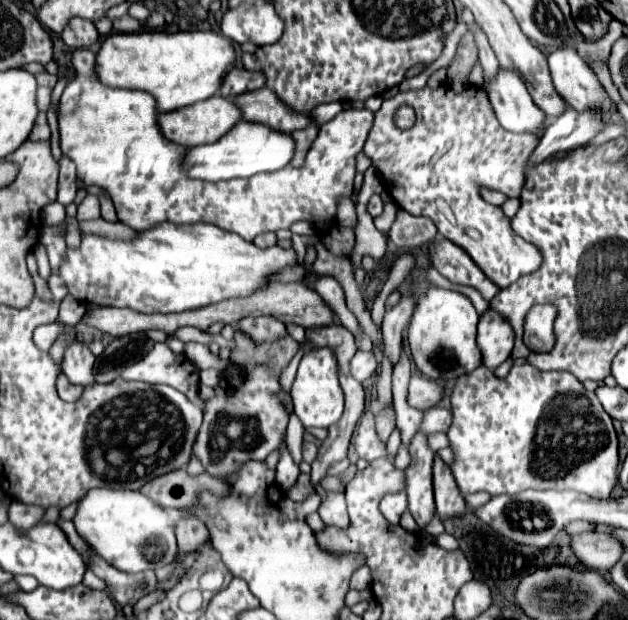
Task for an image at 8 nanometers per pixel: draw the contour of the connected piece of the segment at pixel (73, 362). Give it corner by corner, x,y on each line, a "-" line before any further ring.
75,342
65,350
63,374
73,384
89,386
93,384
93,362
95,362
95,356
89,350
89,346
83,342

